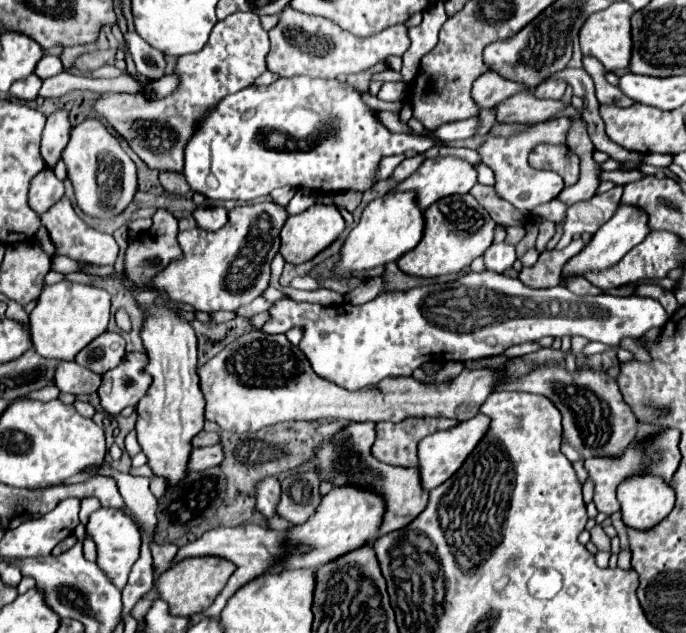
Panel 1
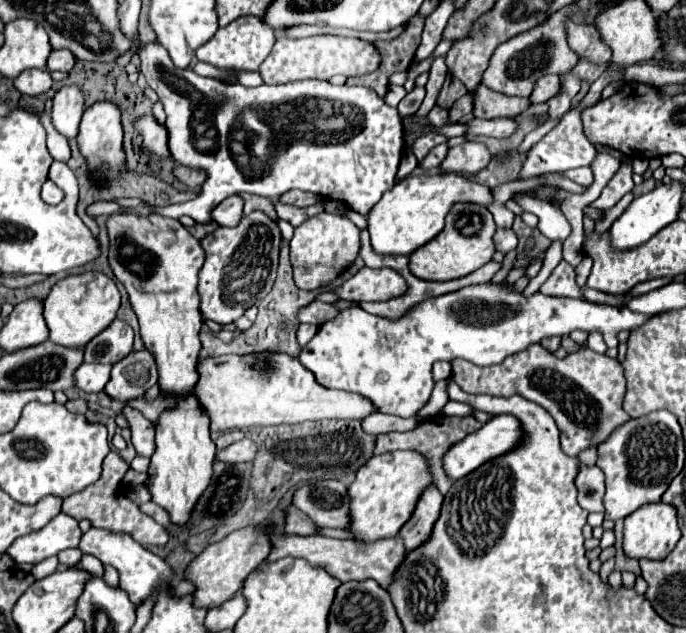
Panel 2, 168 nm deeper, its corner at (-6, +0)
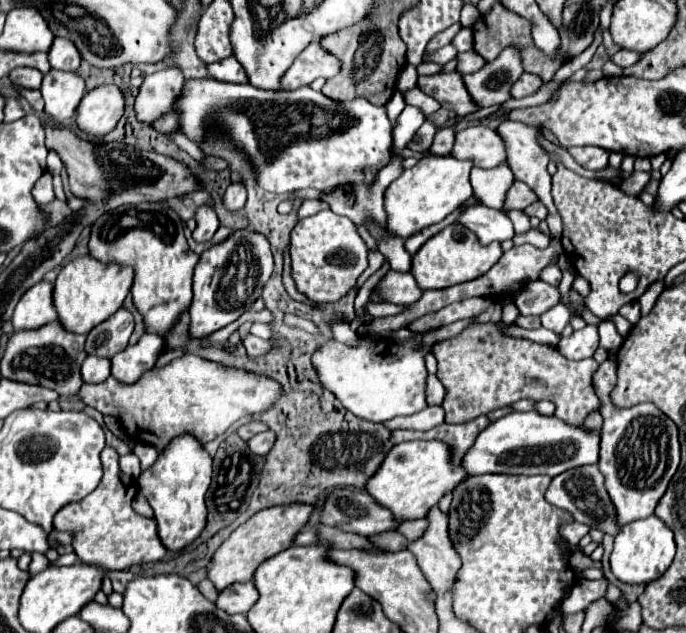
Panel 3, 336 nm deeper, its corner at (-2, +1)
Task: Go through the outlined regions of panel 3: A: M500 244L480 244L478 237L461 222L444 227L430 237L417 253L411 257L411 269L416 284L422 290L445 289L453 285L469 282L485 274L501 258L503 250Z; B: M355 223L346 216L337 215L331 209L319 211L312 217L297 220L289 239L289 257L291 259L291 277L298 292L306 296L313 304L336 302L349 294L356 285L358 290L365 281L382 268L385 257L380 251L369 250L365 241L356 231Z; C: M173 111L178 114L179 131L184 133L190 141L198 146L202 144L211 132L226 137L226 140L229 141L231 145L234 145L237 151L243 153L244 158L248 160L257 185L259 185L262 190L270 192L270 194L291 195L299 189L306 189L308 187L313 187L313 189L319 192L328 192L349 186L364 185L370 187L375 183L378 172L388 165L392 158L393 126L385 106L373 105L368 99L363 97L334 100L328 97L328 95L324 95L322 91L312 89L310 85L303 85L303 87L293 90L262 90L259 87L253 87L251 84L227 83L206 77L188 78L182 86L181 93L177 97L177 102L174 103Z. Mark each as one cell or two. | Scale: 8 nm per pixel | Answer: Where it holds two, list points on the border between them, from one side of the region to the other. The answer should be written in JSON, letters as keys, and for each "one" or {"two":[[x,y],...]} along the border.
{"A":"one","B":{"two":[[368,249],[366,255],[367,266],[355,280],[355,284]]},"C":"one"}

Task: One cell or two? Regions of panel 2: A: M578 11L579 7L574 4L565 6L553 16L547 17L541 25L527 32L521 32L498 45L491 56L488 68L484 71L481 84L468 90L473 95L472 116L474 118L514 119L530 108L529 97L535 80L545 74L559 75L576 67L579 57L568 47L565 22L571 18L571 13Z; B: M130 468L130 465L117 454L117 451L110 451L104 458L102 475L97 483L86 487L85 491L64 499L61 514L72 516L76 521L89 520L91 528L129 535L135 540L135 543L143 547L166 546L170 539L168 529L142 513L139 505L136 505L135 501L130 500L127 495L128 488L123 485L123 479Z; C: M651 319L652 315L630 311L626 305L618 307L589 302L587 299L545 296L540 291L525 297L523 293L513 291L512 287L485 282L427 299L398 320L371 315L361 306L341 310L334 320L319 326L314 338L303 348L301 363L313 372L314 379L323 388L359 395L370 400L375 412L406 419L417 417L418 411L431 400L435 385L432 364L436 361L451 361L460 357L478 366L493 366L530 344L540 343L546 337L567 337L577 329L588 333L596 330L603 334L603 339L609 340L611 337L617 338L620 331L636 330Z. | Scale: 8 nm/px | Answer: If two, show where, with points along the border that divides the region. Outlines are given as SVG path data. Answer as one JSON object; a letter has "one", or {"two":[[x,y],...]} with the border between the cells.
{"A":{"two":[[481,83],[491,90],[502,94],[528,98]]},"B":"one","C":"one"}

